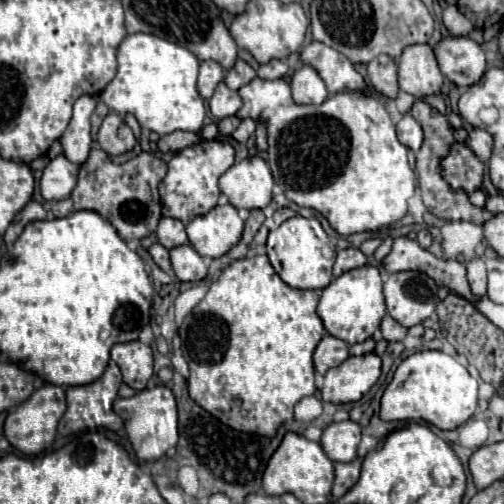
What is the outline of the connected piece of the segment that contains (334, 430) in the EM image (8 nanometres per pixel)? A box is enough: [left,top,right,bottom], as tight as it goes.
[321,420,361,462]

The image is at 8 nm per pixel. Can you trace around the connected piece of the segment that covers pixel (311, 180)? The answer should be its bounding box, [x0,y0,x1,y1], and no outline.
[237,76,415,236]

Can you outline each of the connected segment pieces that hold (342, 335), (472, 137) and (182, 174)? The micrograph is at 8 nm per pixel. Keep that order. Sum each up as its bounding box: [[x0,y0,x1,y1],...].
[[317,266,387,344],[467,128,493,162],[159,140,235,224]]

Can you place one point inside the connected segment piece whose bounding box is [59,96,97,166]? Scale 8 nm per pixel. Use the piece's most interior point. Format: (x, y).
(76, 140)

